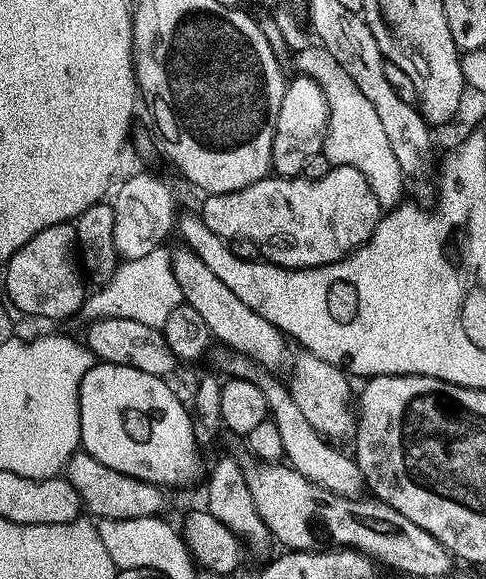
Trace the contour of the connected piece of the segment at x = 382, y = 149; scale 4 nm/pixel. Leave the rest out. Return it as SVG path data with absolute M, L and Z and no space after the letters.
M313 43L298 54L294 53L292 61L295 61L301 74L313 78L319 84L327 99L329 115L321 152L331 166L352 166L358 169L367 179L381 210L389 211L401 204L404 191L406 193L406 180L371 102L320 44Z

